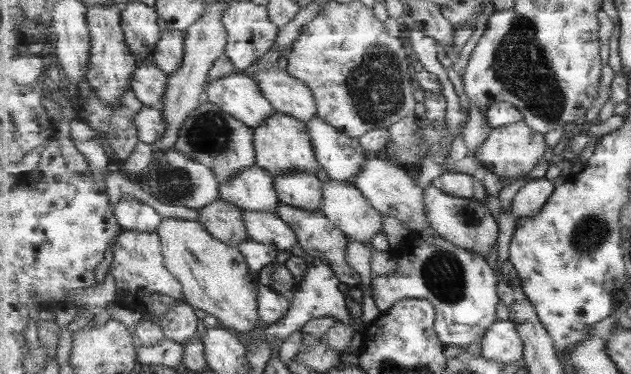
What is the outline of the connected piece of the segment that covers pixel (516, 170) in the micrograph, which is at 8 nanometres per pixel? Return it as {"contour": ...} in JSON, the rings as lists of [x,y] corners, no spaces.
{"contour":[[[522,120],[503,128],[492,129],[491,134],[474,156],[480,161],[481,166],[492,171],[496,178],[518,177],[527,179],[527,174],[533,172],[533,168],[539,164],[539,160],[545,156],[545,152],[547,152],[545,136],[533,130]]]}

